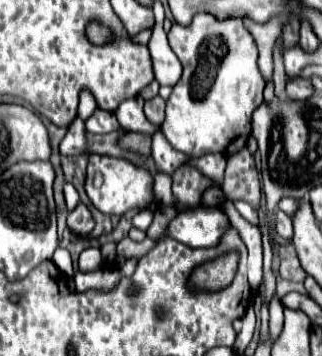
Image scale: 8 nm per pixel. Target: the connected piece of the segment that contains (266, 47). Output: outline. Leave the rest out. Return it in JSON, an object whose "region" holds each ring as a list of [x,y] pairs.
{"region":[[[245,19],[243,23],[257,43],[257,49],[259,49],[257,65],[259,65],[259,71],[261,71],[265,83],[269,83],[273,79],[273,47],[279,37],[279,21],[271,19],[271,23],[257,25],[257,23],[251,23]]]}

